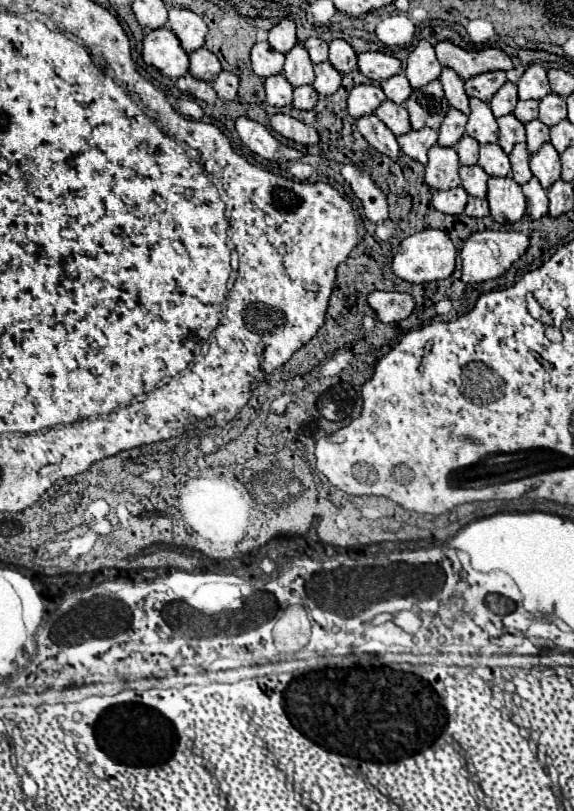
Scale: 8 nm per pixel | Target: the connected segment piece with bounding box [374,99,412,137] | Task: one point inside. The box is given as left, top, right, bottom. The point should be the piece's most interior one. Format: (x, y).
(395, 116)

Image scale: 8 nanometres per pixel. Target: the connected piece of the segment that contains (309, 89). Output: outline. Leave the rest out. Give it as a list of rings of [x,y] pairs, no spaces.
[[[302,85],[302,87],[294,87],[294,107],[298,109],[312,109],[318,101],[318,93],[314,91],[312,85]]]

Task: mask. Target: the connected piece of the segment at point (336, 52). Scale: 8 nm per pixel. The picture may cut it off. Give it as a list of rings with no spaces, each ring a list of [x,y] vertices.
[[[334,39],[330,43],[330,63],[334,65],[336,71],[346,75],[346,73],[350,73],[350,71],[354,71],[358,67],[356,51],[344,39]]]

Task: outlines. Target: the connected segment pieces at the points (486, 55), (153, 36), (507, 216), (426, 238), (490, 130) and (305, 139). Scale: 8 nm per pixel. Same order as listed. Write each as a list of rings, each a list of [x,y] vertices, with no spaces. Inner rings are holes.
[[[440,41],[436,45],[436,57],[442,67],[454,69],[462,79],[470,79],[486,71],[510,71],[514,67],[512,59],[502,49],[486,47],[480,51],[468,51],[452,41]]]
[[[168,27],[152,29],[144,37],[142,57],[148,65],[154,65],[166,77],[180,77],[188,71],[190,59],[188,53],[182,51],[182,43]]]
[[[490,177],[486,199],[490,203],[490,215],[498,223],[514,223],[526,211],[522,187],[512,177]]]
[[[424,229],[420,233],[406,237],[392,259],[392,271],[408,283],[428,283],[446,279],[452,275],[454,267],[456,267],[456,247],[450,235],[442,229]]]
[[[470,99],[472,113],[468,115],[466,133],[474,137],[478,143],[496,143],[498,141],[498,123],[494,113],[490,111],[488,103],[482,103],[480,99]]]
[[[274,113],[270,117],[270,125],[282,137],[292,139],[292,141],[302,143],[302,145],[314,145],[320,139],[318,133],[316,133],[316,129],[312,125],[306,125],[306,123],[298,121],[298,119],[294,119],[288,113]]]

